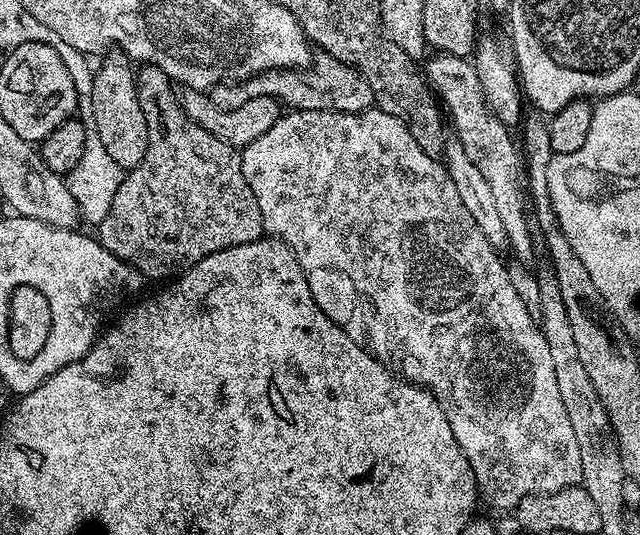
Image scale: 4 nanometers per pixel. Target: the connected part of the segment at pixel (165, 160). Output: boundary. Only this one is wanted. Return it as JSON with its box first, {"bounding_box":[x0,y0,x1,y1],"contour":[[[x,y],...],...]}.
{"bounding_box":[97,64,264,278],"contour":[[[143,64],[136,76],[140,111],[144,111],[144,119],[148,123],[148,151],[144,151],[144,159],[140,159],[138,166],[123,176],[120,191],[116,191],[116,199],[112,199],[108,215],[97,222],[97,240],[112,251],[112,255],[138,270],[143,278],[169,278],[192,268],[200,263],[200,259],[216,251],[259,241],[264,236],[262,216],[256,195],[252,195],[248,179],[244,179],[241,152],[204,131],[204,127],[192,123],[182,109],[175,82],[160,67]]]}

